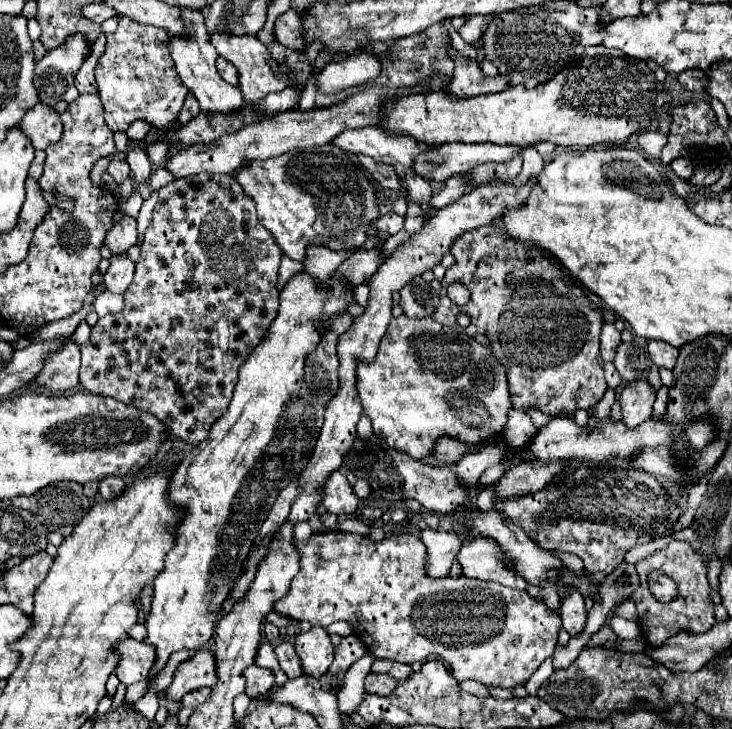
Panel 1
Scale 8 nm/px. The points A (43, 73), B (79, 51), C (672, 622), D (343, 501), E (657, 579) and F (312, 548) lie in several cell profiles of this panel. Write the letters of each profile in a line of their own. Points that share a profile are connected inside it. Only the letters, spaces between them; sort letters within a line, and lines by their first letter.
A B
C
D
E
F

